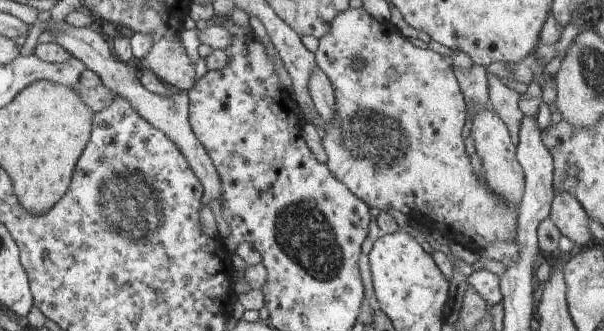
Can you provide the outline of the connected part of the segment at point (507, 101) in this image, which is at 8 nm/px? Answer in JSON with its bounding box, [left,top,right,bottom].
[485,72,523,145]

